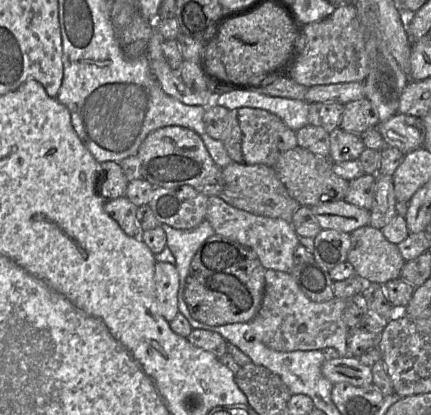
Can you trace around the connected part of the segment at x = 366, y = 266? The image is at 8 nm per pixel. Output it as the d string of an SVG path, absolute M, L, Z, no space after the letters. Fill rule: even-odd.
M367 225L350 235L347 261L358 275L378 284L400 277L405 260L397 245L387 240L380 229Z

